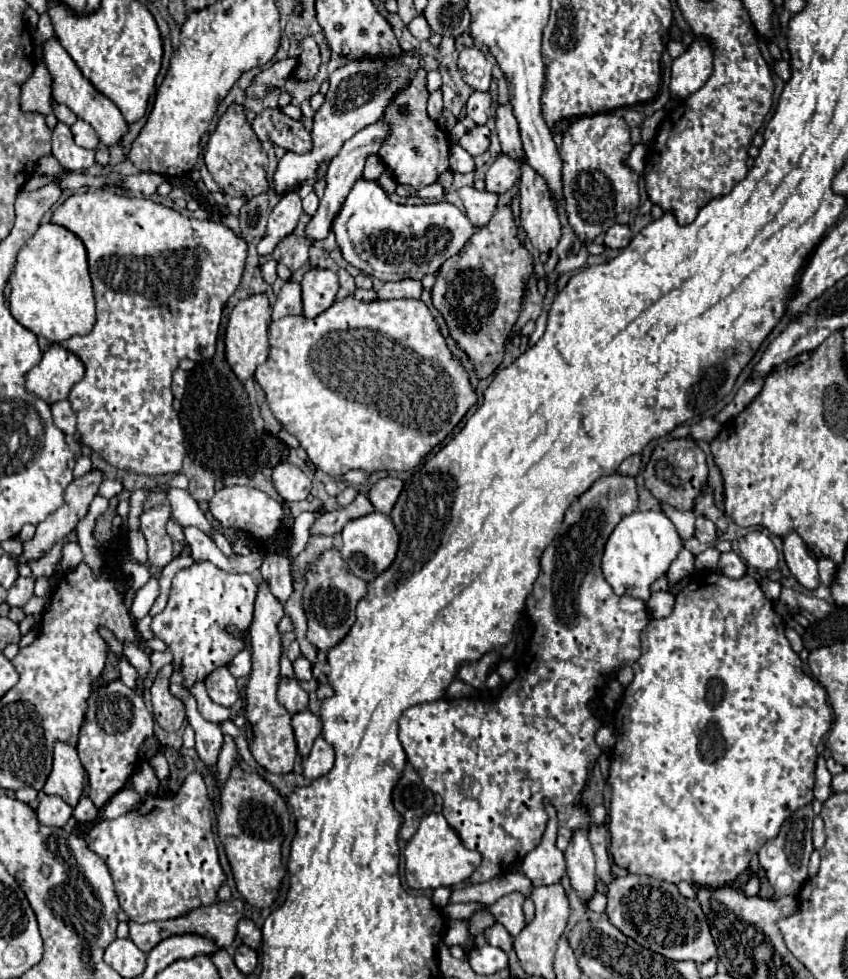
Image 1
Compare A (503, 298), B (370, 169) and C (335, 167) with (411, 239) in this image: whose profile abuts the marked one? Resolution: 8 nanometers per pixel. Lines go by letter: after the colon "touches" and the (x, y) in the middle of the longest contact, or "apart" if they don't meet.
A: touches (458, 251)
B: touches (369, 179)
C: touches (343, 202)

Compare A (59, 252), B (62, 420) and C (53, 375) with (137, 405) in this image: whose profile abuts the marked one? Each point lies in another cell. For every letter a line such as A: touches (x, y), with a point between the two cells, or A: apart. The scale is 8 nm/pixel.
A: touches (85, 249)
B: touches (73, 413)
C: touches (81, 363)

